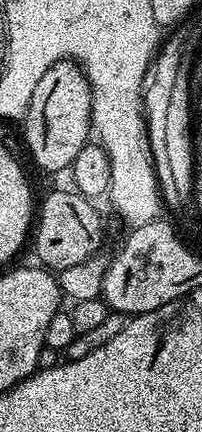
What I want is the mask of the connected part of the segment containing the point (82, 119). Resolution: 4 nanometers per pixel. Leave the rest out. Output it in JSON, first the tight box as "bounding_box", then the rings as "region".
{"bounding_box":[22,59,92,173],"region":[[[65,59],[54,63],[54,67],[36,81],[22,124],[24,141],[38,168],[56,173],[71,166],[78,151],[89,144],[92,129],[92,88],[84,70],[75,61]]]}

